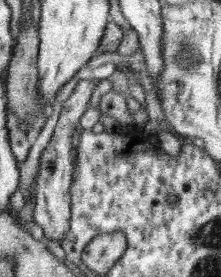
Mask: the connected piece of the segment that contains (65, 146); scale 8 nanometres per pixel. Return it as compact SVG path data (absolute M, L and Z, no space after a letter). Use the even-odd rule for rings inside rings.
M96 79L77 80L74 92L62 103L52 139L42 152L38 182L36 182L36 205L33 217L43 229L45 241L56 240L61 244L60 240L70 226L70 186L72 186L73 180L72 135L78 126L80 117L89 108L88 102L90 102L90 96L92 96L96 84Z

